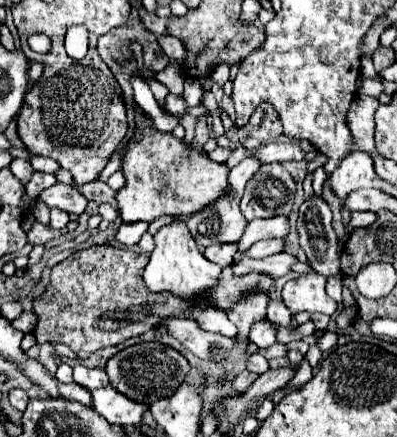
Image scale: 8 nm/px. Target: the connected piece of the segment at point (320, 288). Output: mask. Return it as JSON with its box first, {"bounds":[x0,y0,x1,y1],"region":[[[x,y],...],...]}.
{"bounds":[281,273,337,315],"region":[[[307,273],[299,279],[287,281],[281,291],[281,297],[291,315],[297,315],[301,311],[333,315],[337,311],[337,303],[327,295],[325,281],[327,279],[319,273]]]}

